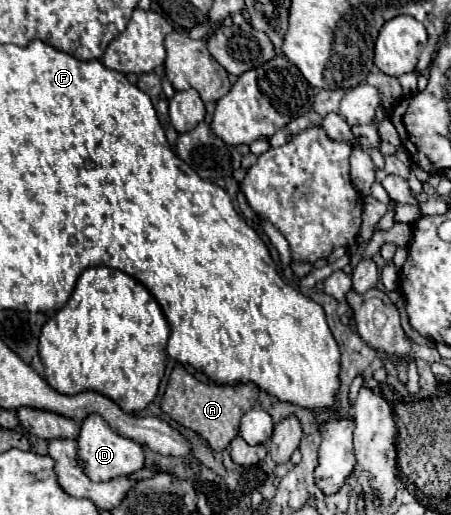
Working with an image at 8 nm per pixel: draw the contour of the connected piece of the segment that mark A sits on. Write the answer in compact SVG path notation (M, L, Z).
M175 365L167 383L167 389L161 399L161 409L171 415L183 427L191 427L197 431L211 449L223 451L233 437L239 433L239 421L243 413L247 413L257 403L259 389L255 383L235 383L235 385L207 385L195 379L191 373L185 371L183 365Z

